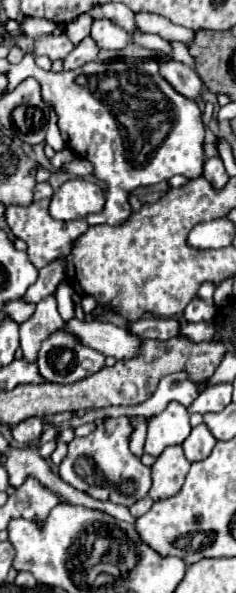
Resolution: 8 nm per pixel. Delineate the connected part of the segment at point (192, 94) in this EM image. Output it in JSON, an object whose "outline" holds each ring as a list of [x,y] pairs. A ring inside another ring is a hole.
{"outline":[[[168,59],[160,63],[160,75],[176,89],[176,93],[188,99],[198,99],[202,95],[202,81],[190,65]]]}

